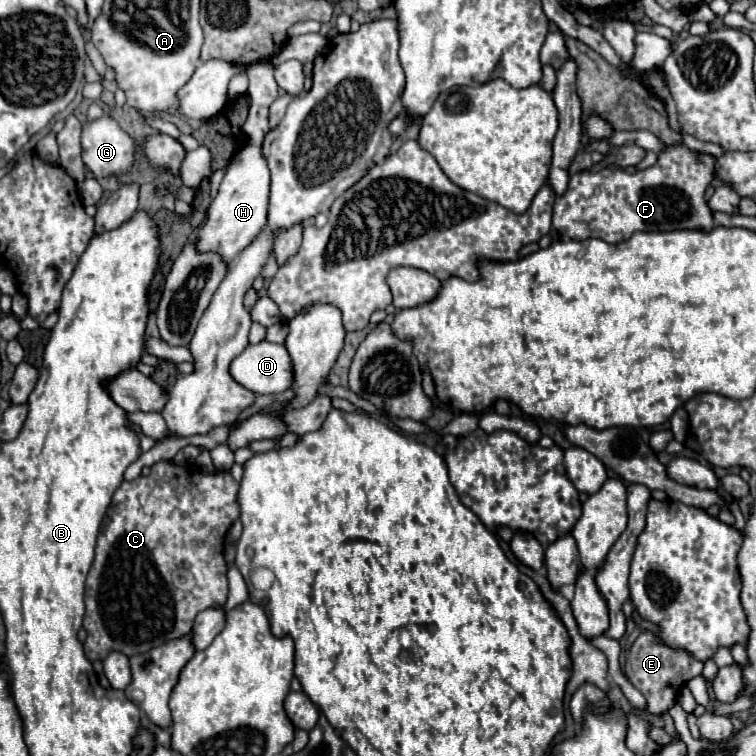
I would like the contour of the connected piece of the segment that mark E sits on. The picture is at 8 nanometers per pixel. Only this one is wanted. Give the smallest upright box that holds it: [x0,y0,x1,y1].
[624,634,702,716]

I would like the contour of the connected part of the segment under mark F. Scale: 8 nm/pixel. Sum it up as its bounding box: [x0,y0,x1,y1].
[552,146,714,244]

